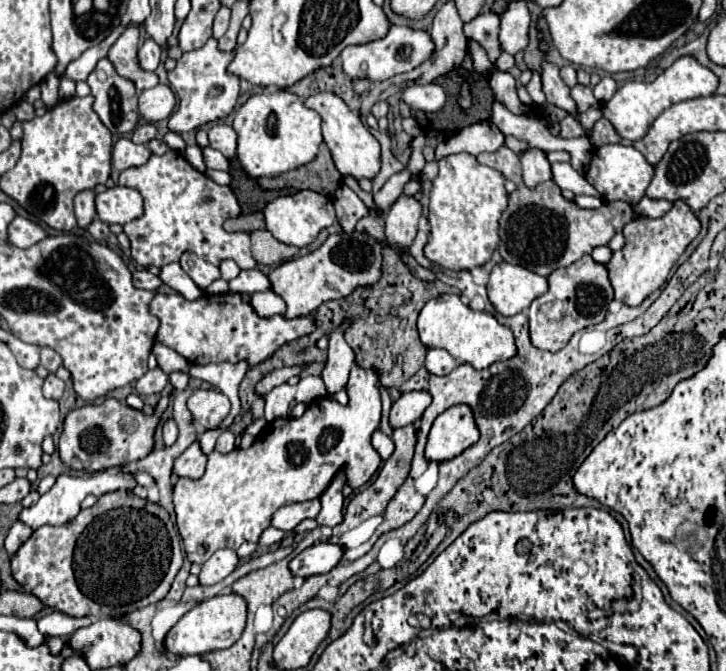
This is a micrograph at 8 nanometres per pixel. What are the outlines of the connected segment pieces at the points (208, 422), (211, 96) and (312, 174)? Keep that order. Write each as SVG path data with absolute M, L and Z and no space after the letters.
M197 390L187 402L195 422L203 428L217 428L229 414L229 398L217 390Z
M209 38L203 48L185 52L185 56L177 60L177 66L169 72L171 88L177 90L177 98L179 98L179 108L169 118L171 132L181 134L181 132L197 130L207 122L223 120L231 114L239 96L239 78L227 72L231 60L233 60L233 52L221 52L217 48L215 38Z
M321 144L317 158L305 166L285 172L277 178L259 178L259 186L265 190L297 188L297 190L313 190L323 196L333 196L341 184L343 176L335 168L327 144Z

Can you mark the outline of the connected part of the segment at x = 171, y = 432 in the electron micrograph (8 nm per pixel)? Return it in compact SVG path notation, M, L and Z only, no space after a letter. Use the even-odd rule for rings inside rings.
M167 420L163 424L163 442L165 442L165 446L171 446L177 440L177 434L179 434L179 430L177 430L175 420Z

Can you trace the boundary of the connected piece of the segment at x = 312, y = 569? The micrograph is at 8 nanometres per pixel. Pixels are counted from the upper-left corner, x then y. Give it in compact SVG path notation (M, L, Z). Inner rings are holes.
M331 542L313 544L311 548L305 548L289 562L289 570L293 576L301 576L301 578L327 574L331 568L339 564L341 556L343 556L343 548L337 544Z

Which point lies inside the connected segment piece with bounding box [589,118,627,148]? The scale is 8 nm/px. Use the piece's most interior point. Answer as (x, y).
(603, 134)

